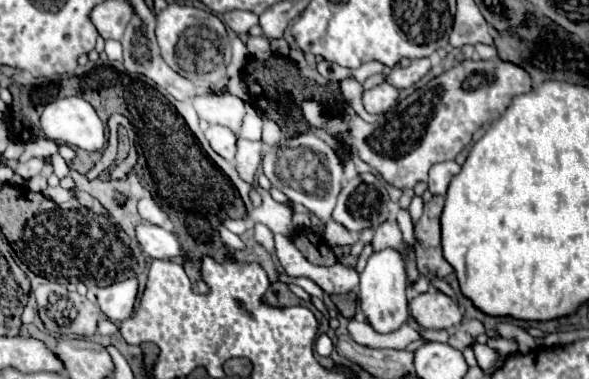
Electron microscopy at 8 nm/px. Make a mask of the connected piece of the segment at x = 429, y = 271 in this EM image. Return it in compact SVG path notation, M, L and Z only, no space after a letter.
M433 195L429 203L425 203L421 219L415 223L415 243L413 247L401 249L403 259L409 259L409 253L415 253L417 271L427 277L447 277L453 269L441 255L441 231L439 231L439 217L445 205L445 197Z

